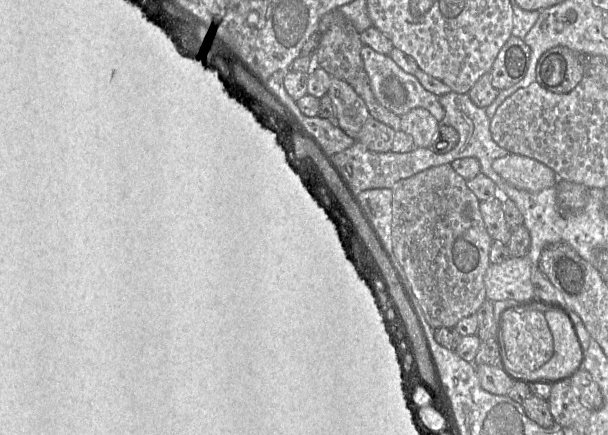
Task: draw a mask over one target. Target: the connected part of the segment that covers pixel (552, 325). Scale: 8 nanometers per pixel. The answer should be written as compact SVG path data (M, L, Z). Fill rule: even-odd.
M547 310L544 315L553 336L553 355L548 362L531 373L518 373L510 369L516 380L559 382L583 369L583 349L567 313Z

